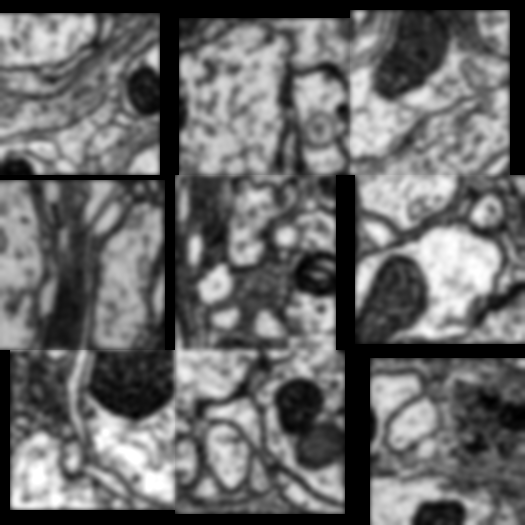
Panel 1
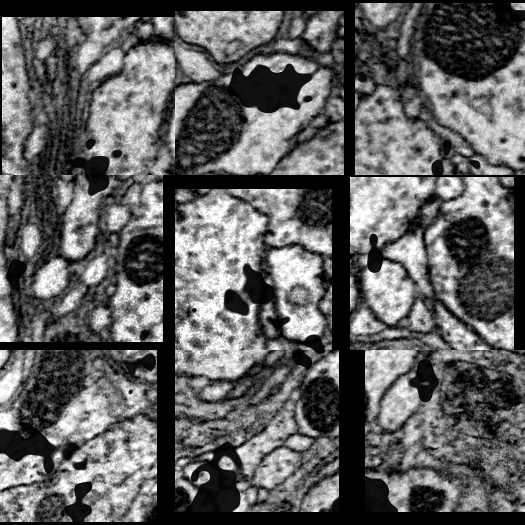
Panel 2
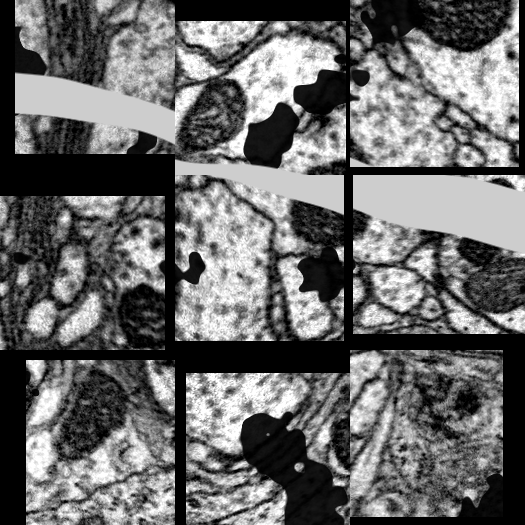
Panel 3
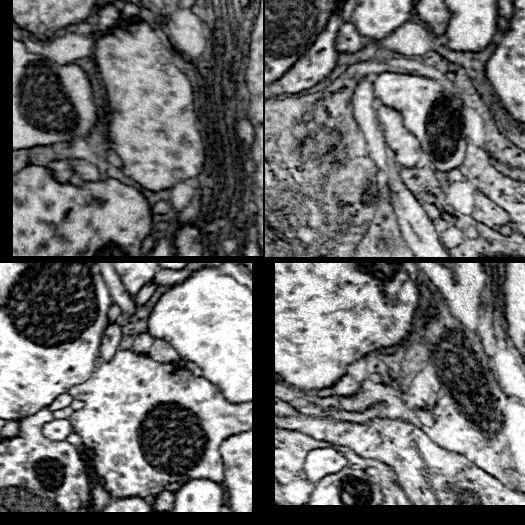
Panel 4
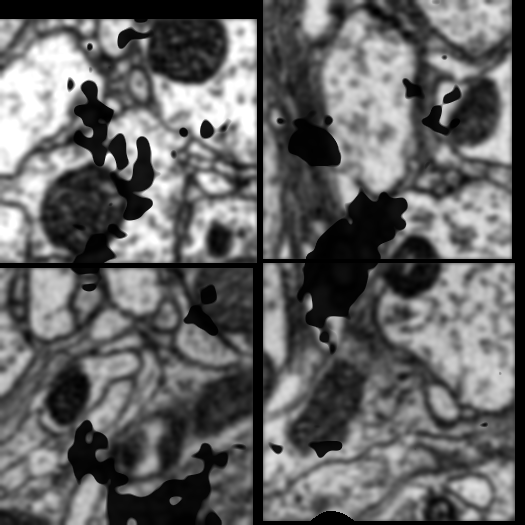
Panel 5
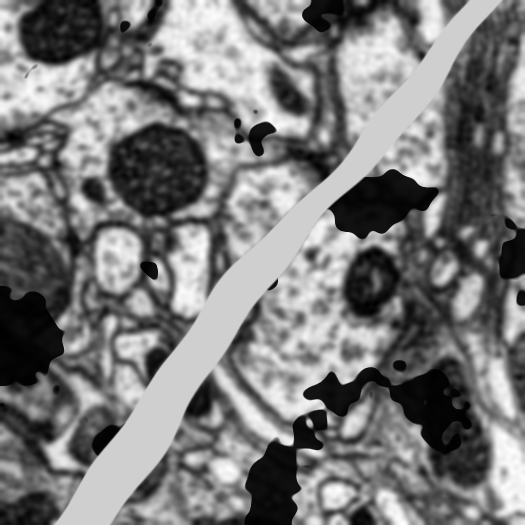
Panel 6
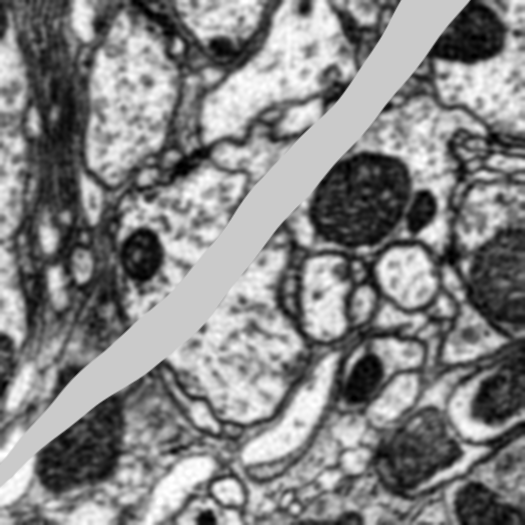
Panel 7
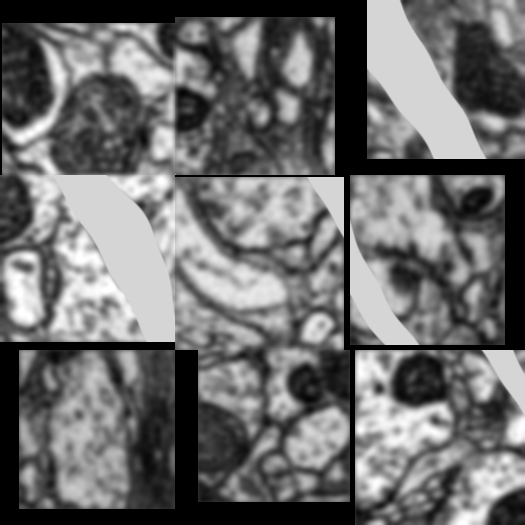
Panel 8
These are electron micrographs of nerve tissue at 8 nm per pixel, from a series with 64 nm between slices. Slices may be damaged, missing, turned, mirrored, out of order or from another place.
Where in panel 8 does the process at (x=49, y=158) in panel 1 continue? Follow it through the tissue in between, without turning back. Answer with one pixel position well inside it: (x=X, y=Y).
(x=317, y=326)

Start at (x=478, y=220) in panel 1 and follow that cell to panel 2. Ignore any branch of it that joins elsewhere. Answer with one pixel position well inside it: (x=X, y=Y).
(x=322, y=32)

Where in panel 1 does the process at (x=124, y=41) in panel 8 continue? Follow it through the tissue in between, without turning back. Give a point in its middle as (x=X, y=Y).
(x=419, y=418)

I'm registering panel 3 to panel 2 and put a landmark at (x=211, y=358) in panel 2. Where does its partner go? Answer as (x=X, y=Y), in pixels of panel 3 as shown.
(x=231, y=426)

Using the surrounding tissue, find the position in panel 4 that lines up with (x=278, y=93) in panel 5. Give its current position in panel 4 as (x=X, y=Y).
(x=236, y=108)

